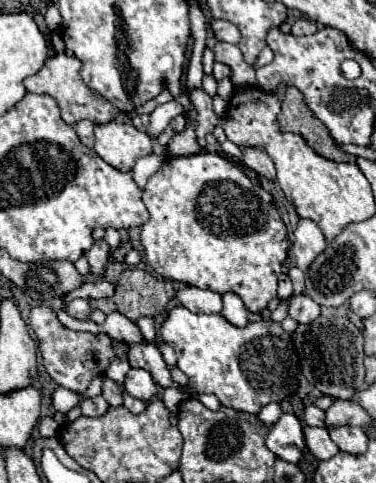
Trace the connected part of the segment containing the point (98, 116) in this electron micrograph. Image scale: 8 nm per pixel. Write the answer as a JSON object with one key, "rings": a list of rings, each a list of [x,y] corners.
{"rings":[[[56,54],[52,58],[48,58],[44,62],[44,66],[28,76],[24,80],[24,86],[28,92],[34,92],[34,94],[48,94],[56,100],[60,112],[62,112],[62,120],[66,124],[76,124],[84,118],[96,122],[96,124],[102,124],[102,122],[108,122],[108,120],[114,120],[114,116],[118,114],[118,110],[108,102],[104,100],[100,94],[96,94],[94,90],[90,90],[82,78],[80,78],[80,60],[76,56],[66,56],[66,54]]]}

